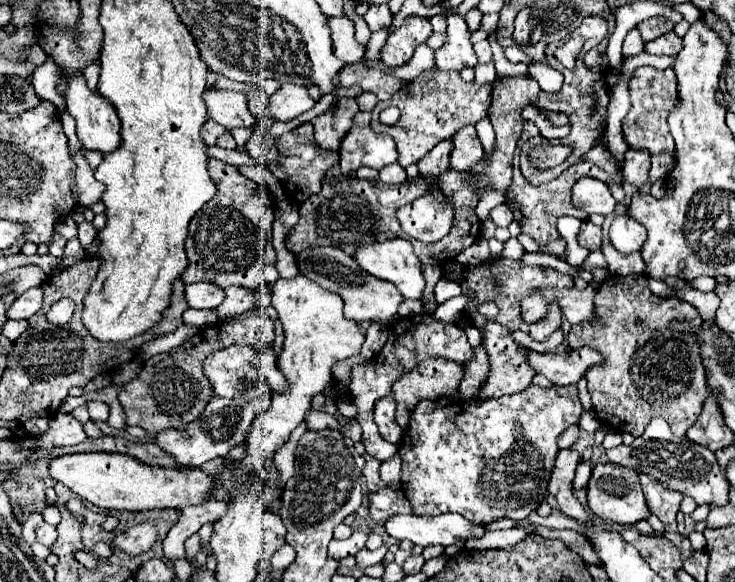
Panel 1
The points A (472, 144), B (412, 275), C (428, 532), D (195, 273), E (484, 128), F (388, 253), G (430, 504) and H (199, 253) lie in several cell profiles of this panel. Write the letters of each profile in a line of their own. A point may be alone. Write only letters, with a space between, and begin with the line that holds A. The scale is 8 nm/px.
A
B F
C
D H
E
G

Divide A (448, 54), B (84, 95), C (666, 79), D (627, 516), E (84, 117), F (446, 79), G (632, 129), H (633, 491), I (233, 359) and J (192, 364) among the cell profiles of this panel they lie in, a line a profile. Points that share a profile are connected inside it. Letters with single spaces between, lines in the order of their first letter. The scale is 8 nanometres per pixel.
A
B E
C G
D H
F
I
J

